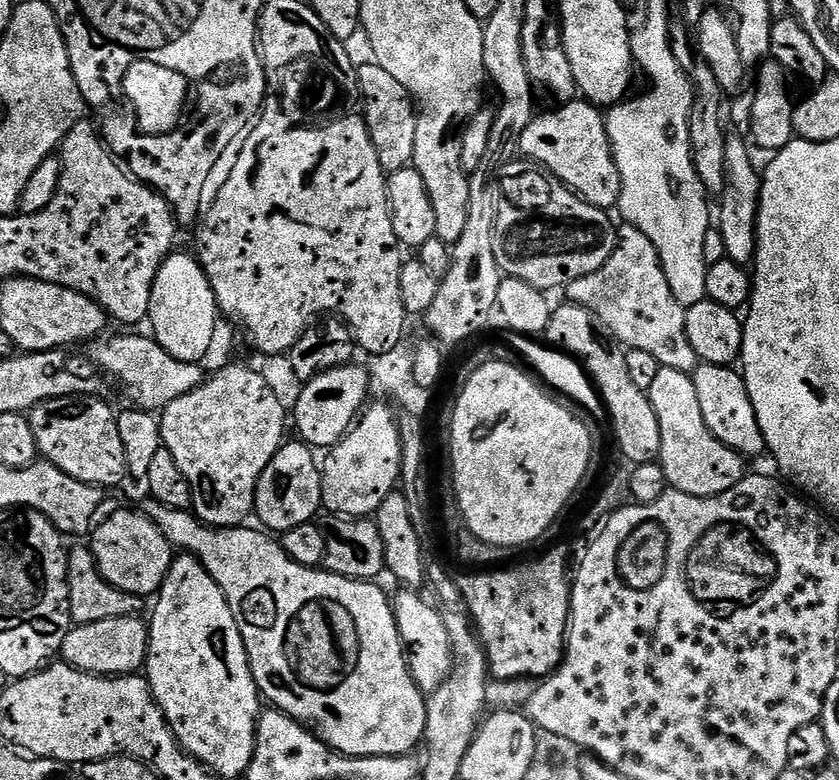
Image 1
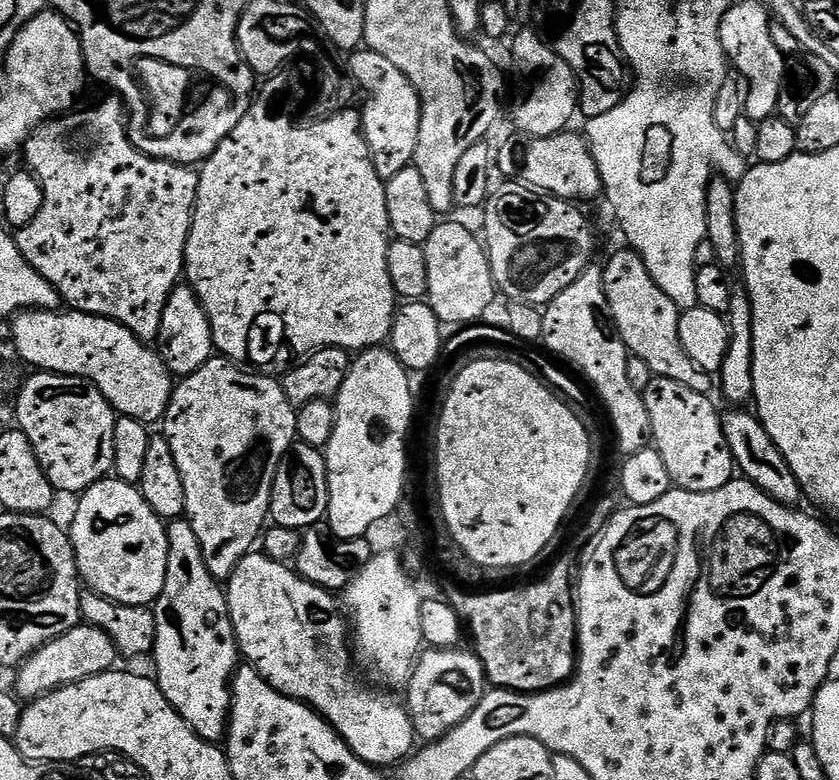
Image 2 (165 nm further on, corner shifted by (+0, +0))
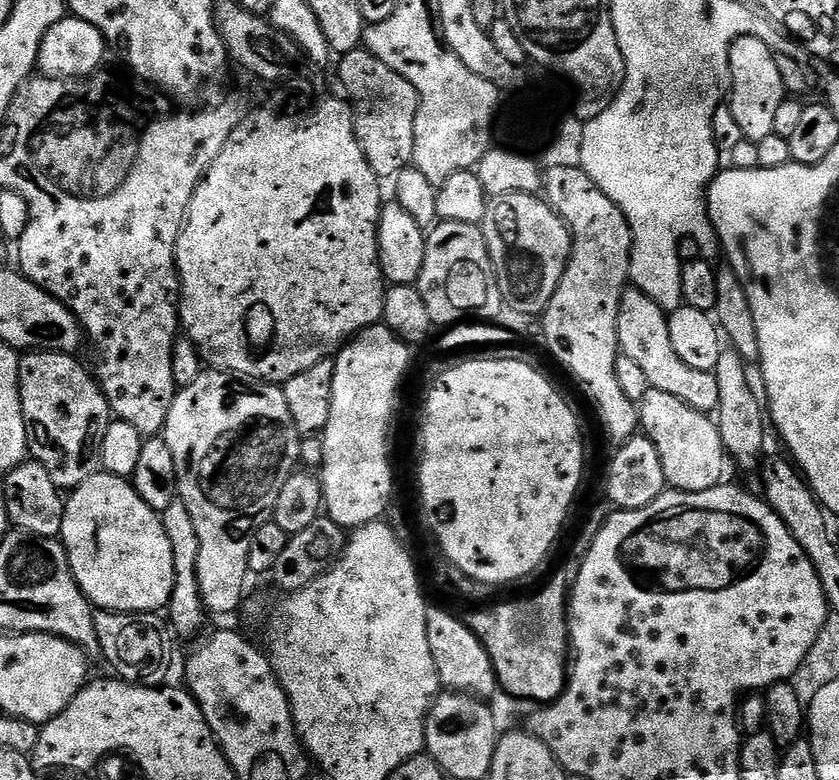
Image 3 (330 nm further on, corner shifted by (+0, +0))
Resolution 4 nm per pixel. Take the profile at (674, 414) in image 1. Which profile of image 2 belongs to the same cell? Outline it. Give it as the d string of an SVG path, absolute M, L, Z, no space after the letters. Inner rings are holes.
M653 376L642 395L650 414L651 443L656 452L662 454L662 462L666 462L666 470L670 470L670 478L679 491L722 490L722 486L733 480L736 461L724 437L721 413L716 413L711 395L690 390L690 386L682 386L682 382L661 376Z

